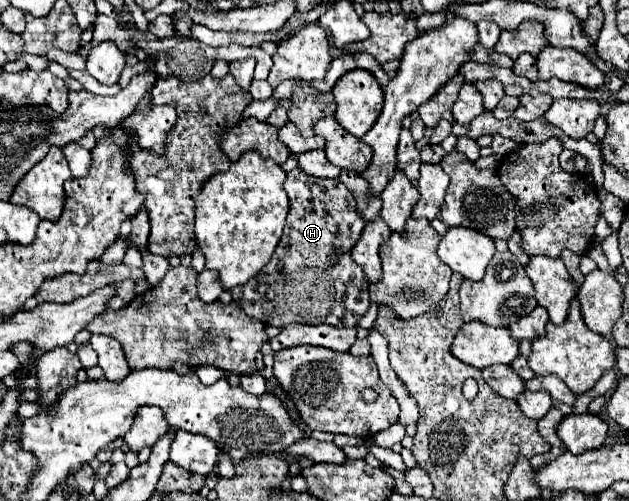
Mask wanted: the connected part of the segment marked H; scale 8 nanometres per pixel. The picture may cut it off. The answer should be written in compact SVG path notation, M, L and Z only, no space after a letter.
M294 168L286 174L284 190L290 198L290 212L284 226L284 236L276 246L272 260L260 270L256 278L246 282L244 286L236 286L232 298L242 306L242 310L270 326L286 326L286 324L330 324L338 328L352 328L364 316L370 306L368 298L368 282L364 270L354 264L350 258L352 246L358 242L366 220L356 208L354 196L346 190L346 186L338 180L330 178L314 178L300 168Z

